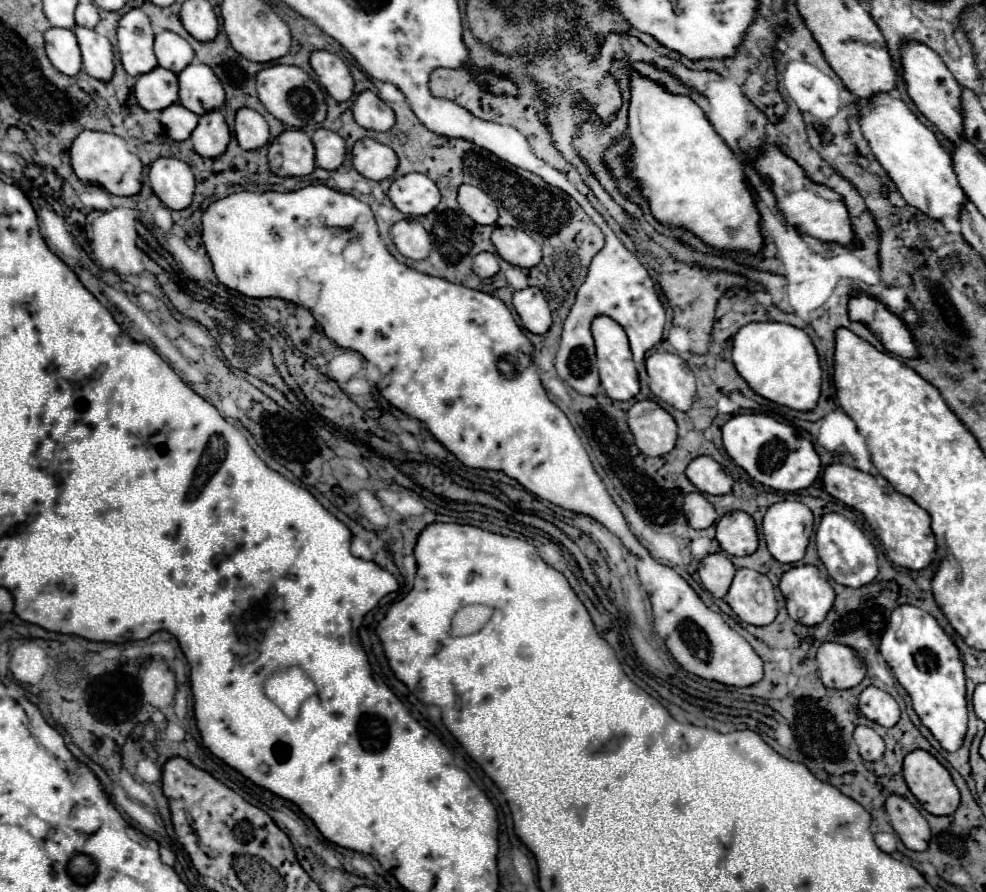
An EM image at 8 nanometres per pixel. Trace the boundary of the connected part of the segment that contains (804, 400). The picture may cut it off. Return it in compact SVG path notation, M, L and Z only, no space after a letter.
M778 322L746 324L734 336L732 360L740 376L750 384L750 388L766 400L798 412L810 412L812 408L816 408L820 398L822 368L816 348L804 330Z

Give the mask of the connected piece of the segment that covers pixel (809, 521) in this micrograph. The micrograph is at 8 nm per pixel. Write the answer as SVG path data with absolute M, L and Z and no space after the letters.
M802 502L772 504L764 516L762 532L770 554L778 562L798 562L806 554L808 540L814 532L814 516Z

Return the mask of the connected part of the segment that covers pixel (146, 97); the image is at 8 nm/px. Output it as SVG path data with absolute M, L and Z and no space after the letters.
M156 66L138 78L134 92L144 110L164 110L178 100L178 76L172 70Z

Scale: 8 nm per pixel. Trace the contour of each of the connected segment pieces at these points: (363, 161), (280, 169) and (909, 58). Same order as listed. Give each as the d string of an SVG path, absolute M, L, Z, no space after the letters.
M362 138L352 150L354 168L370 180L386 180L398 168L398 156L390 146L384 146L372 138Z
M304 130L282 132L268 148L270 170L278 176L308 176L316 168L314 146Z
M906 42L900 46L900 62L902 76L906 82L908 96L914 100L916 108L952 142L958 142L964 136L962 130L962 110L960 110L960 84L952 76L952 72L944 66L942 58L922 42Z

